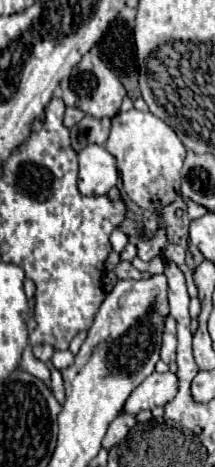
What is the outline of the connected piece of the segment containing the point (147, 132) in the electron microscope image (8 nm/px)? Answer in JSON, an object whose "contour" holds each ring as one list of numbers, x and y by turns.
{"contour":[[130,109,112,119,112,131,106,149,114,155,128,197,142,209,160,209,180,195,180,169,186,149,170,125,150,111]]}

